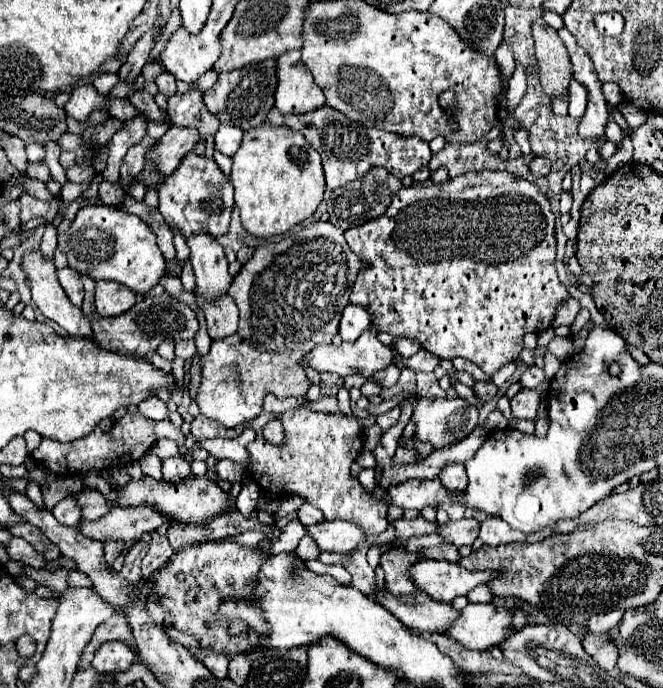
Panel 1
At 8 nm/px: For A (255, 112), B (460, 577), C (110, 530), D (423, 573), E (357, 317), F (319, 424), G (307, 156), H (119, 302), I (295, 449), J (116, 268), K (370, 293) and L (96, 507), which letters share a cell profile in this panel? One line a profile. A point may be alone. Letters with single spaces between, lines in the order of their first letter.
A
B D
C
E
F I
G
H
J
K
L

